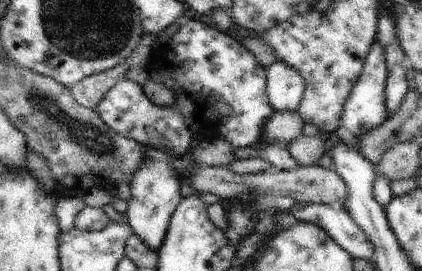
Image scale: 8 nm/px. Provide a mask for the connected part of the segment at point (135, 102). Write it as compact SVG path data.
M191 20L171 37L168 44L162 45L161 49L152 53L147 69L152 81L174 91L176 105L171 108L154 105L144 95L143 86L125 78L103 97L95 110L103 123L114 133L137 141L139 144L165 148L177 162L183 153L192 149L190 143L195 141L195 137L201 142L221 135L235 148L260 145L262 130L275 110L270 105L266 91L268 81L266 69L257 63L256 58L241 43L213 25Z

